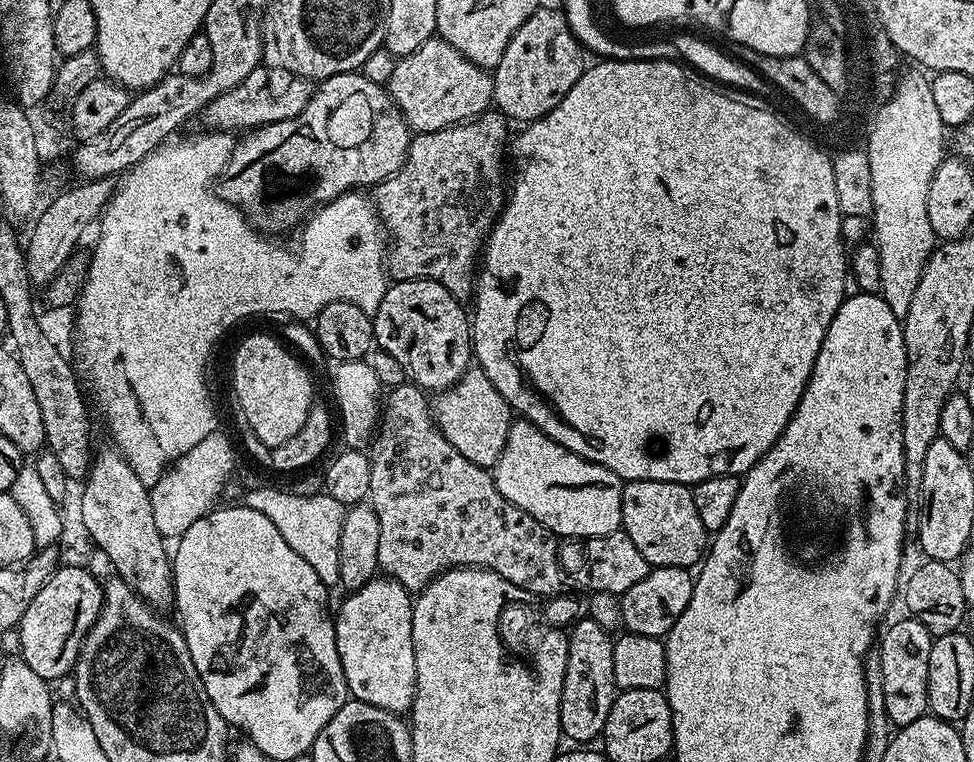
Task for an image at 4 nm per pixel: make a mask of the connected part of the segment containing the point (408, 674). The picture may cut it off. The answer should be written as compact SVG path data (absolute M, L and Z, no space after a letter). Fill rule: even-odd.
M377 578L366 582L366 586L357 588L347 593L348 597L340 604L340 609L335 609L334 623L336 626L336 649L338 650L338 658L342 662L342 670L344 677L348 683L348 690L351 699L361 700L370 706L378 706L387 712L395 712L404 714L411 709L412 699L416 693L416 667L414 666L414 642L412 641L412 605L413 597L399 584L397 580L389 580L387 578Z

